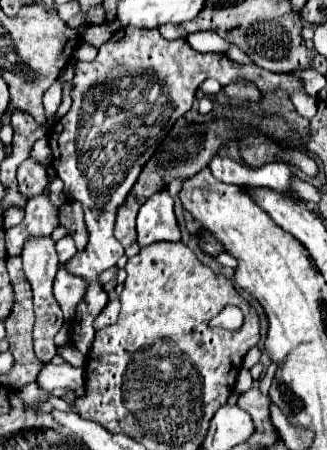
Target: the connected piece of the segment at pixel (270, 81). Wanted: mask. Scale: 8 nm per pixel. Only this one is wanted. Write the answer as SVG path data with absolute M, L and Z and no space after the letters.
M121 27L99 47L95 61L75 63L75 77L71 81L73 105L69 113L51 127L49 147L53 151L53 167L65 183L65 195L83 203L85 225L89 231L87 249L67 263L69 273L89 281L87 295L77 307L71 335L71 345L82 354L88 355L95 336L93 321L109 303L97 277L101 271L113 267L123 255L123 245L113 237L117 207L125 201L141 167L149 161L157 143L165 139L175 119L191 109L199 85L205 79L215 77L225 87L239 71L245 77L251 77L261 93L273 89L291 93L293 89L303 87L293 75L271 73L257 65L237 65L221 53L197 53L187 39L167 41L157 29L139 27Z

